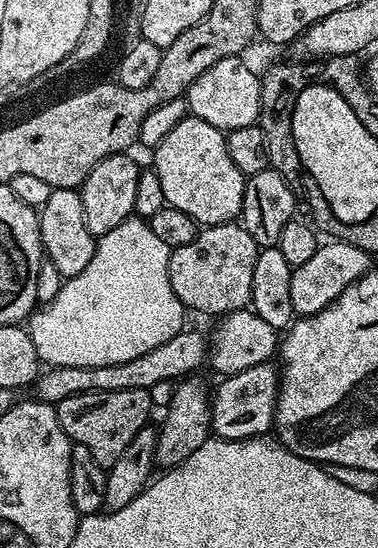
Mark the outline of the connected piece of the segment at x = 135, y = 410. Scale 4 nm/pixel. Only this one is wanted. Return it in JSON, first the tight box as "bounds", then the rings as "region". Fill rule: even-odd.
{"bounds":[56,388,153,470],"region":[[[148,388],[75,394],[56,404],[59,426],[63,426],[74,444],[87,446],[95,462],[107,470],[119,459],[119,454],[127,450],[131,438],[135,438],[135,434],[150,423],[149,411],[153,408],[153,400],[149,396],[152,395]]]}

